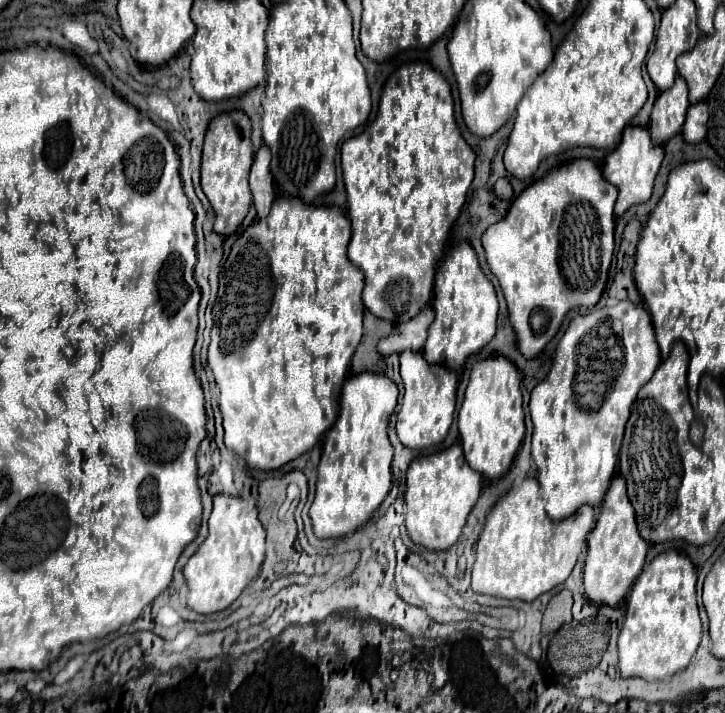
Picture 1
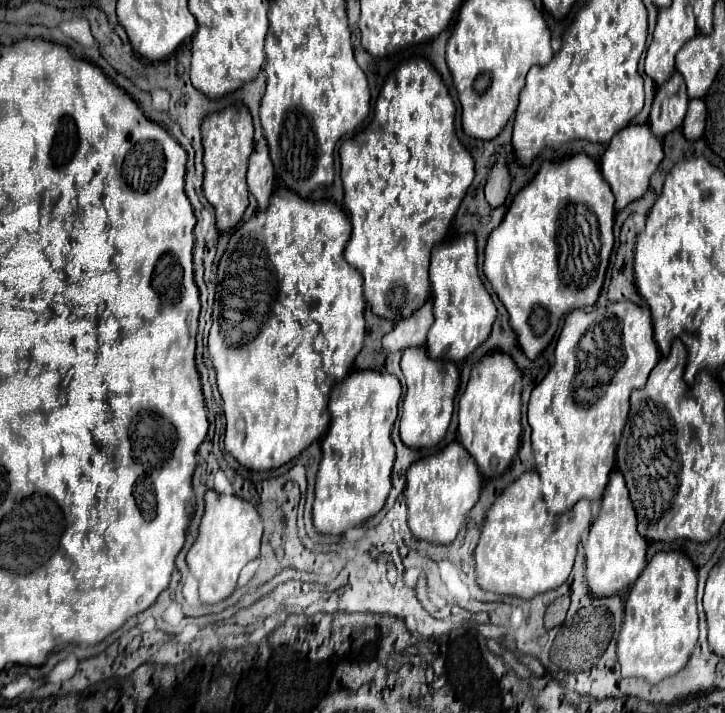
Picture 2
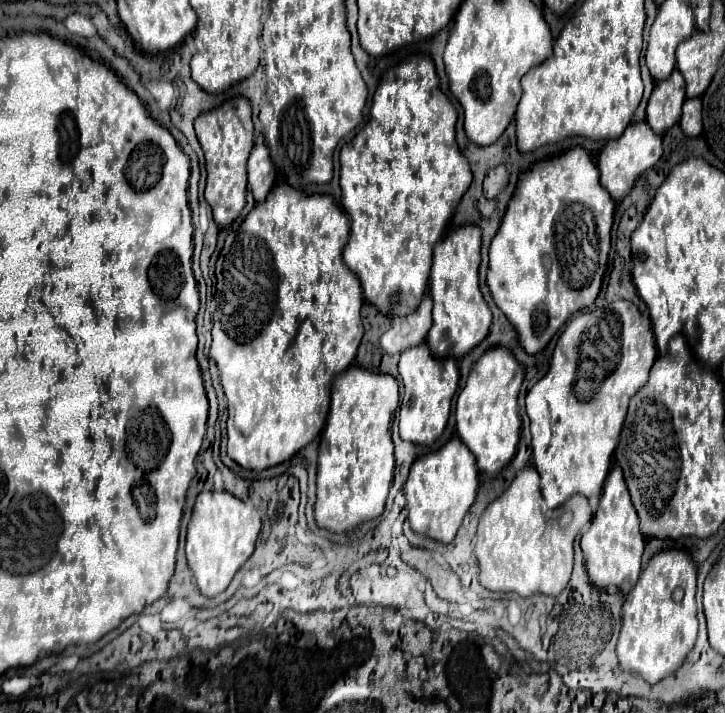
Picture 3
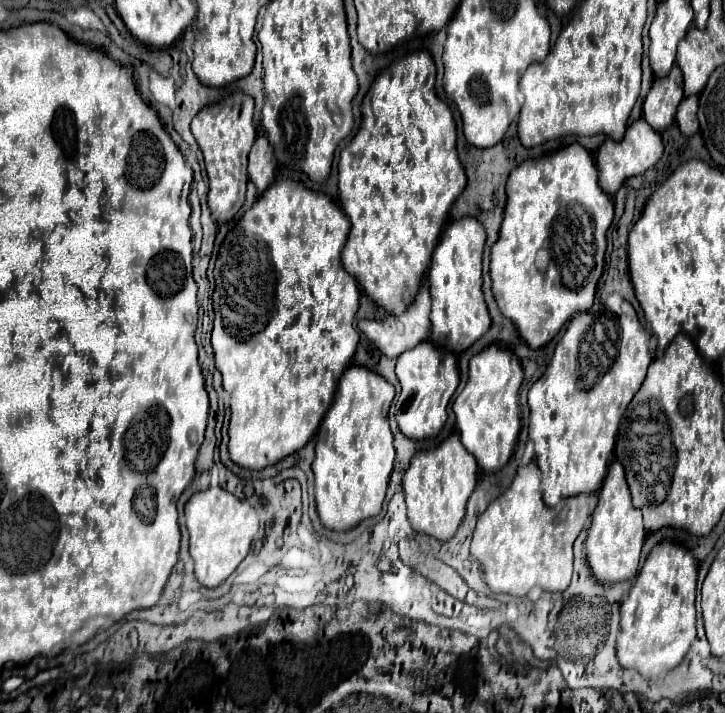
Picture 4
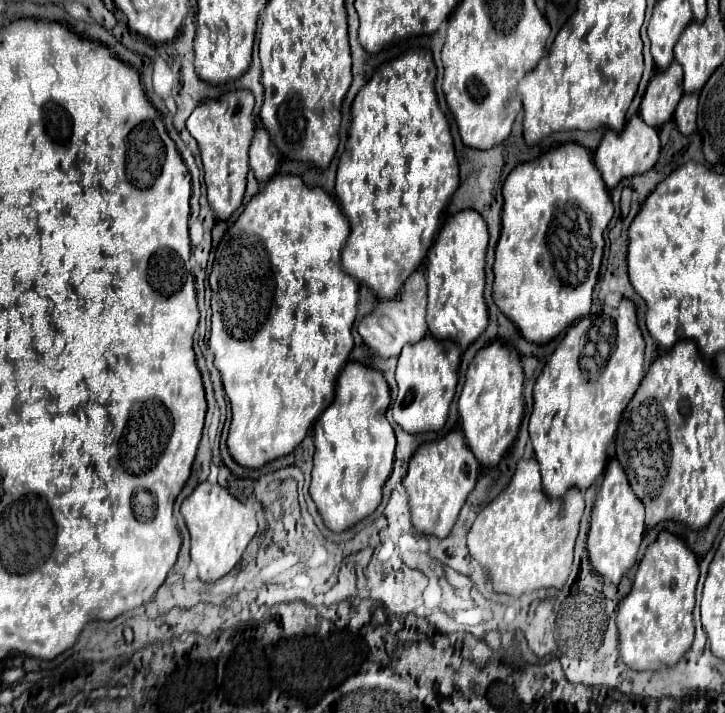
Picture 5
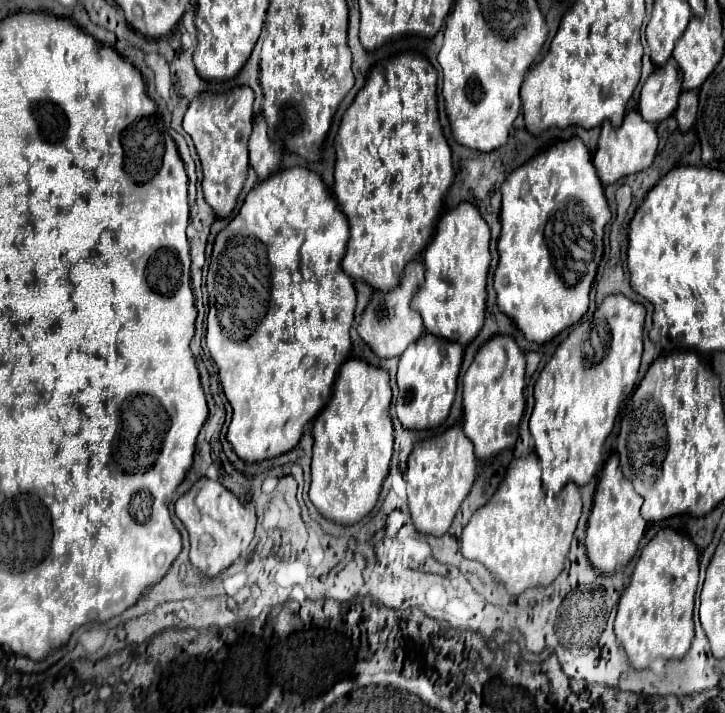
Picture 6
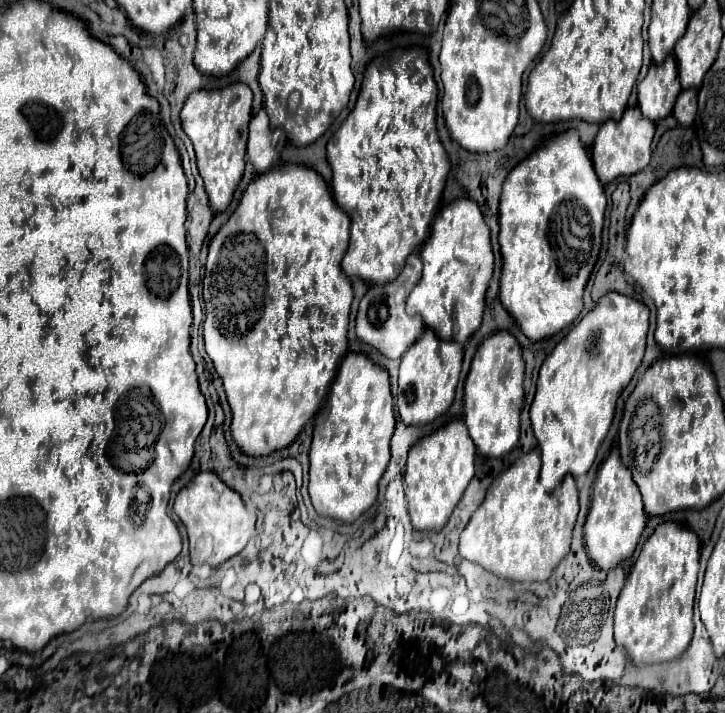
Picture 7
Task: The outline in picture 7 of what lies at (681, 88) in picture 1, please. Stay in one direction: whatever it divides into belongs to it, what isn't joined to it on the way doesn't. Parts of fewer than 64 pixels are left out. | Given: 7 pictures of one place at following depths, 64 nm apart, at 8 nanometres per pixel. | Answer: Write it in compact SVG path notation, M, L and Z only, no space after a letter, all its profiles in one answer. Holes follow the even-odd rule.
M670 54L664 64L652 66L646 78L638 84L638 106L642 114L656 122L672 112L676 96L680 92L676 58Z

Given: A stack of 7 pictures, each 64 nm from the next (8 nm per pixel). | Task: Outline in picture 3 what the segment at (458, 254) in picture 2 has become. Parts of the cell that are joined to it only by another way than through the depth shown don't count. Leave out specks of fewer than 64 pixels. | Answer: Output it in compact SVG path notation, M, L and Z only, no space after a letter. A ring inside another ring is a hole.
M474 224L454 228L440 244L434 246L434 262L430 272L430 296L434 300L434 324L428 332L428 346L434 356L462 358L476 344L480 344L492 324L492 312L482 298L478 286L482 232Z

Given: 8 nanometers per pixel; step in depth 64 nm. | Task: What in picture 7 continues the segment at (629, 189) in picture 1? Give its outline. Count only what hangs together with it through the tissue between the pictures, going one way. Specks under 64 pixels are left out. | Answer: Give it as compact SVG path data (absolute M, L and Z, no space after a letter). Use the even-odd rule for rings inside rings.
M626 108L620 120L606 120L592 146L592 162L600 182L606 186L618 176L632 176L650 162L650 144L654 136L654 122L644 118L640 108Z

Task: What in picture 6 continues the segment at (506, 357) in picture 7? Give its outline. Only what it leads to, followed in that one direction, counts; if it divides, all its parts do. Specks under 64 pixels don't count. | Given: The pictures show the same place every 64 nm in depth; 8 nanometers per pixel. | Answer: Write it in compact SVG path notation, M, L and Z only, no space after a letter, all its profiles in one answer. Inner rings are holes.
M512 336L490 338L474 356L464 376L464 434L472 440L480 460L488 460L518 440L518 424L524 414L524 376L526 362Z

